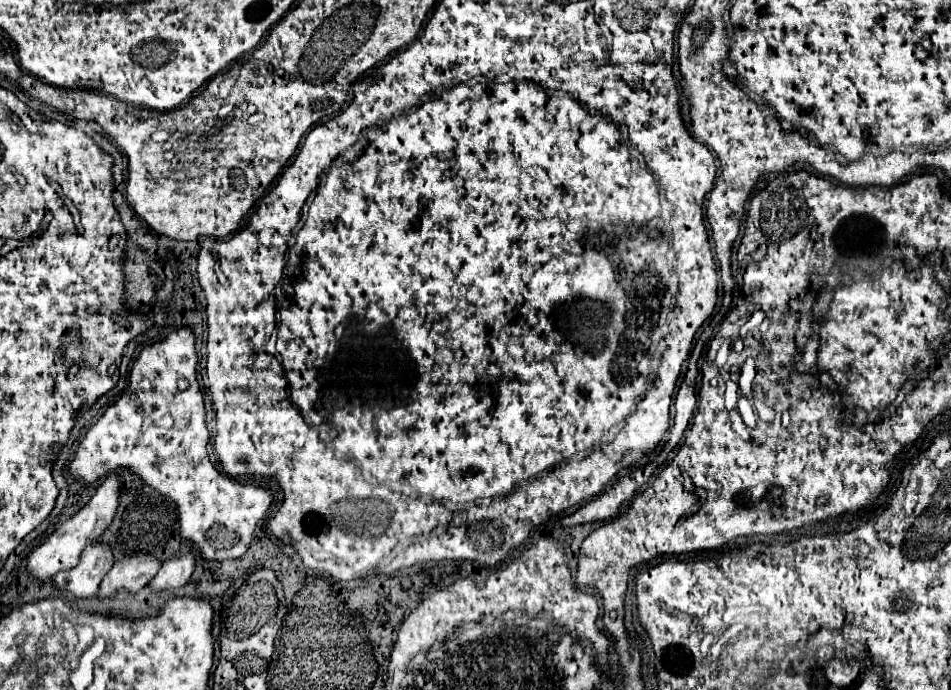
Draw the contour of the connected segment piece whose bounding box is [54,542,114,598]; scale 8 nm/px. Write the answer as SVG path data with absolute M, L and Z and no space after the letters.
M90 542L80 556L80 562L54 576L54 584L60 590L72 592L76 598L94 596L100 588L104 574L112 568L114 554L106 542Z

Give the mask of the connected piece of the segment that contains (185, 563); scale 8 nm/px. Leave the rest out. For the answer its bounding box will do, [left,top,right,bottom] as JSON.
[150,552,196,590]

